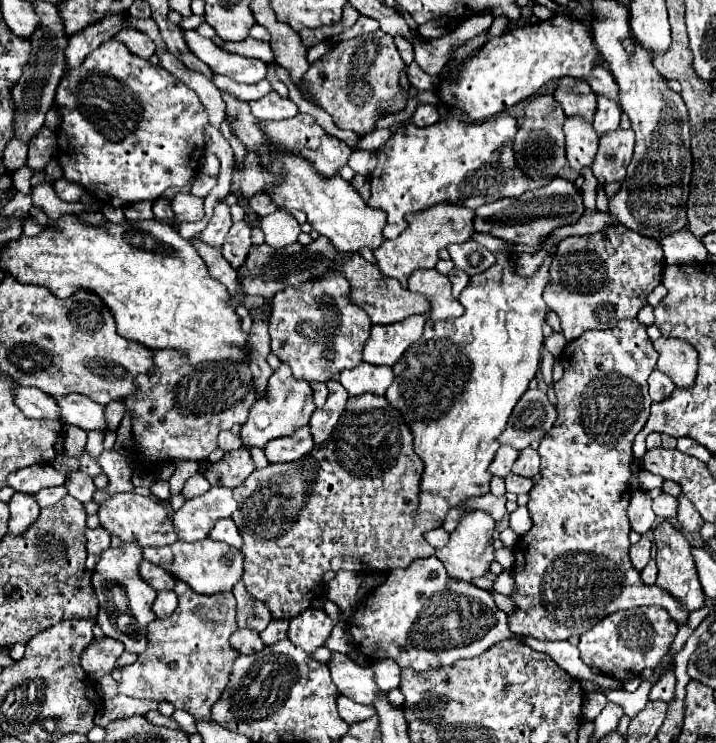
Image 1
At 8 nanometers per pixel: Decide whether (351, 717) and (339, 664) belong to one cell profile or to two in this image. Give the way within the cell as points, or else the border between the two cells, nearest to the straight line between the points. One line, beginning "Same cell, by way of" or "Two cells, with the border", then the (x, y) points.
Two cells, with the border (340, 694), (344, 695), (345, 697), (349, 697), (350, 700), (362, 704), (374, 704)

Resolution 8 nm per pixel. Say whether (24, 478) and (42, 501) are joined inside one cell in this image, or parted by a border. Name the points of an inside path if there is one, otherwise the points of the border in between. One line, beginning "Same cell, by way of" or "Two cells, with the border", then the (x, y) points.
Two cells, with the border (34, 496), (35, 493), (38, 493), (39, 491), (41, 491), (41, 489), (44, 488), (64, 486)

